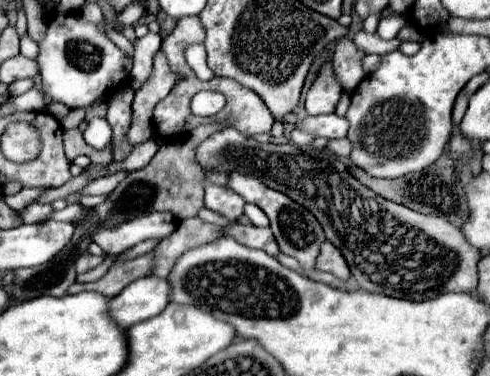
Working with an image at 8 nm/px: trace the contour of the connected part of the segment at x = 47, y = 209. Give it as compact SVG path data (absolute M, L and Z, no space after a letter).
M31 203L21 211L23 223L41 223L47 221L53 215L53 205L41 205L41 203Z

